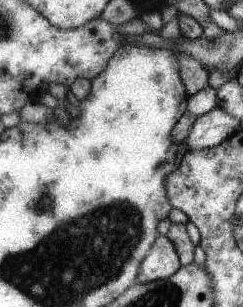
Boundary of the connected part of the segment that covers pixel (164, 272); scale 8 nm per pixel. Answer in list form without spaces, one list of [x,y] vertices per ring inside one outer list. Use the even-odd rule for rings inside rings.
[[[158,235],[140,261],[134,284],[168,278],[177,268],[180,268],[179,258],[172,241],[166,236]]]

